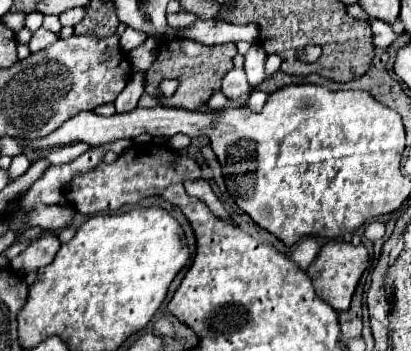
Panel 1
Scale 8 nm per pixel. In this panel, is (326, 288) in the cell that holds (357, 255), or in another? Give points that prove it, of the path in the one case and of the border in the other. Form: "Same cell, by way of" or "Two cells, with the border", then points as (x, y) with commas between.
Same cell, by way of (345, 270), (331, 283)

